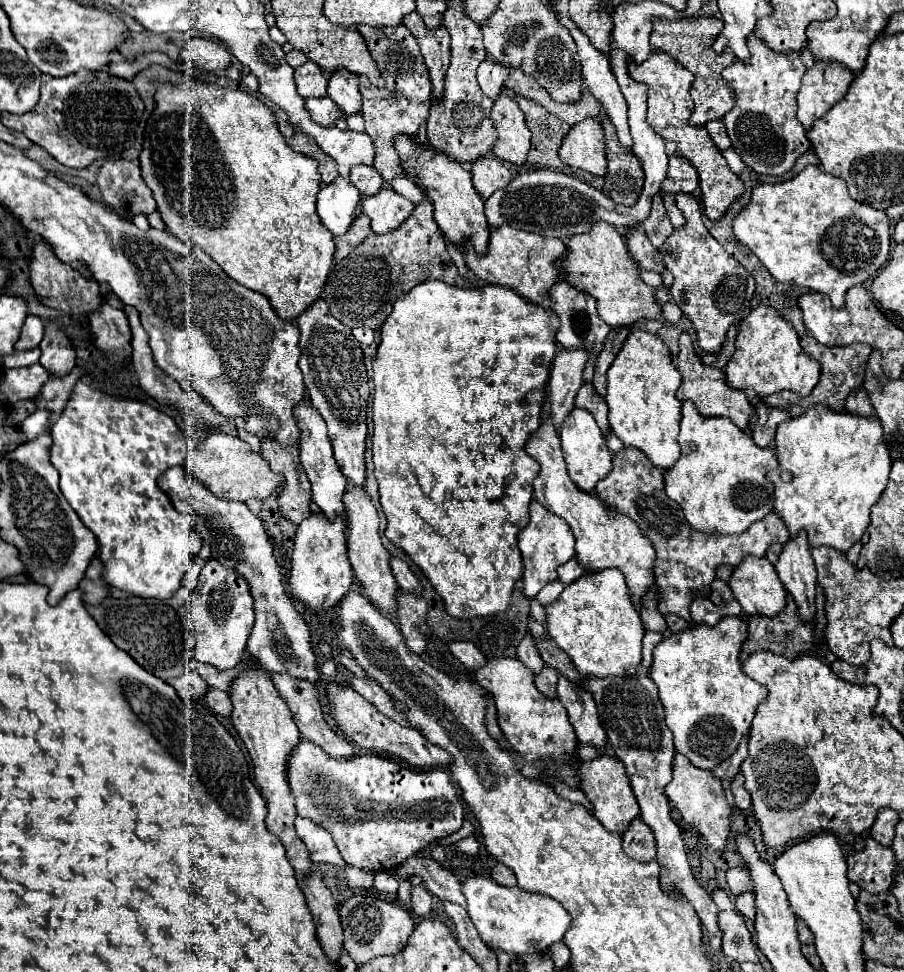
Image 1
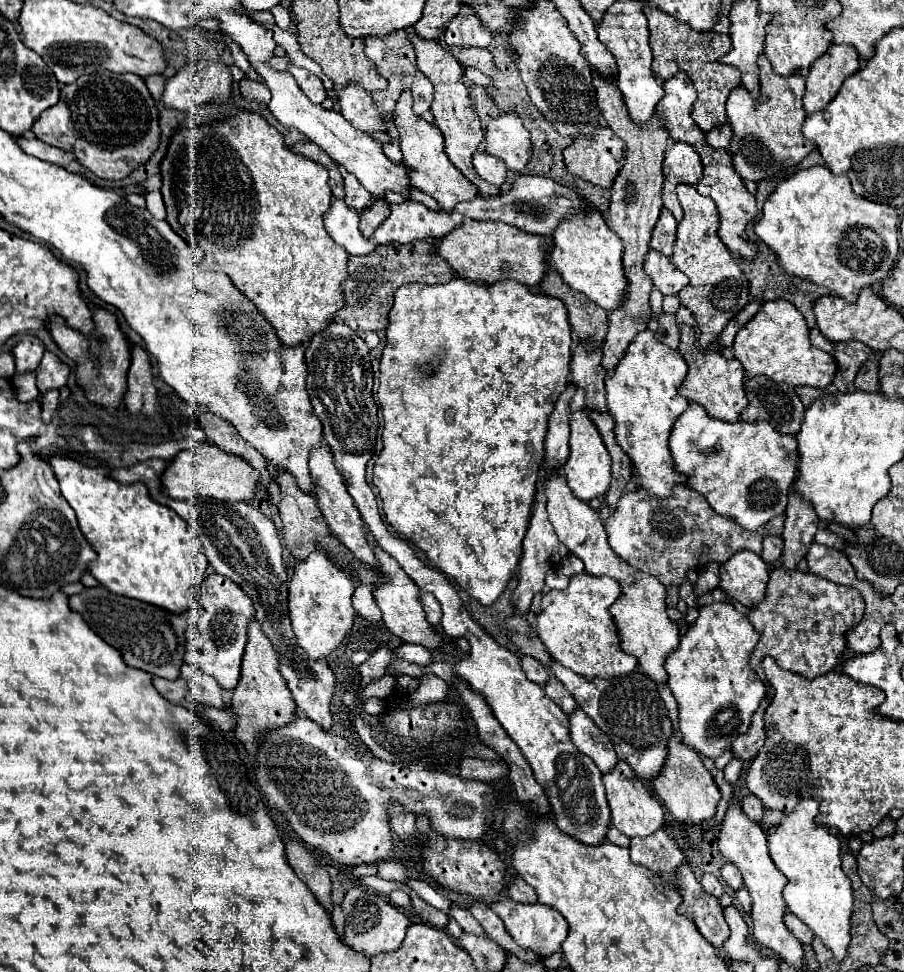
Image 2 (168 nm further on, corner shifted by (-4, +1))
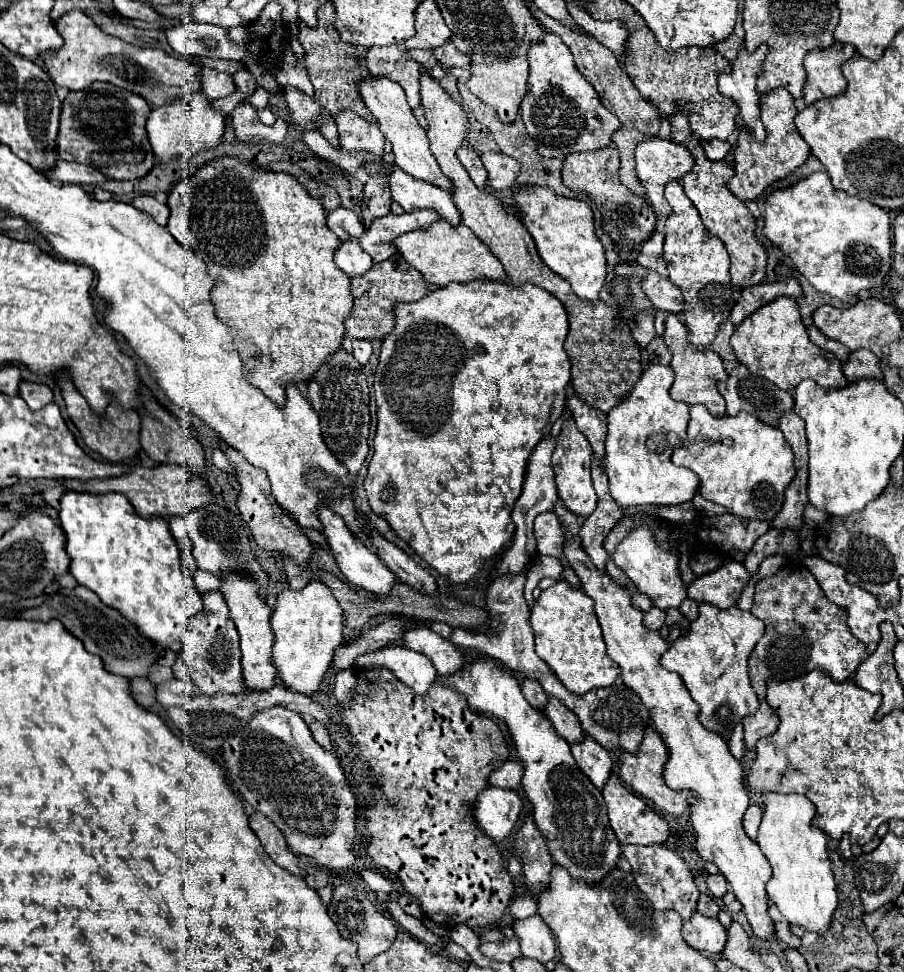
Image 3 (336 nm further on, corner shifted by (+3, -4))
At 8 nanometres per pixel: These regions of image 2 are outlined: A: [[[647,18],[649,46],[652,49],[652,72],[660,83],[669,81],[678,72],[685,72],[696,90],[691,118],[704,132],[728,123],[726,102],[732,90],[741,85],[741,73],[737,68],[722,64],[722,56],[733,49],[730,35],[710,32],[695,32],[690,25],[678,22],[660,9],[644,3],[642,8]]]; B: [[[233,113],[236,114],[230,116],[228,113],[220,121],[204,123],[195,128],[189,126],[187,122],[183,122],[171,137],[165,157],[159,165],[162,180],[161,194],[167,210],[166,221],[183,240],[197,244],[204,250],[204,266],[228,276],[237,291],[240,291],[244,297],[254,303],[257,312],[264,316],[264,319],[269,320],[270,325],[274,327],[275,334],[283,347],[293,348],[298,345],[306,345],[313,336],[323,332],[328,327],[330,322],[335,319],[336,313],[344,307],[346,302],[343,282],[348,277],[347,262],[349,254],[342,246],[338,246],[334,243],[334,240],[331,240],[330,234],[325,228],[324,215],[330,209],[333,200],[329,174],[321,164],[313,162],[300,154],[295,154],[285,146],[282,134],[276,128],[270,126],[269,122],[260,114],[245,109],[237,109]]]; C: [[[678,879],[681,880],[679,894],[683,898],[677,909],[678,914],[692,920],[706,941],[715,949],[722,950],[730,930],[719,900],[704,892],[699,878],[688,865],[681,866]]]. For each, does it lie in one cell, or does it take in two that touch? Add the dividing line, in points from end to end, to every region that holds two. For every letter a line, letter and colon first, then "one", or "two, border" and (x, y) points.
A: one
B: one
C: one

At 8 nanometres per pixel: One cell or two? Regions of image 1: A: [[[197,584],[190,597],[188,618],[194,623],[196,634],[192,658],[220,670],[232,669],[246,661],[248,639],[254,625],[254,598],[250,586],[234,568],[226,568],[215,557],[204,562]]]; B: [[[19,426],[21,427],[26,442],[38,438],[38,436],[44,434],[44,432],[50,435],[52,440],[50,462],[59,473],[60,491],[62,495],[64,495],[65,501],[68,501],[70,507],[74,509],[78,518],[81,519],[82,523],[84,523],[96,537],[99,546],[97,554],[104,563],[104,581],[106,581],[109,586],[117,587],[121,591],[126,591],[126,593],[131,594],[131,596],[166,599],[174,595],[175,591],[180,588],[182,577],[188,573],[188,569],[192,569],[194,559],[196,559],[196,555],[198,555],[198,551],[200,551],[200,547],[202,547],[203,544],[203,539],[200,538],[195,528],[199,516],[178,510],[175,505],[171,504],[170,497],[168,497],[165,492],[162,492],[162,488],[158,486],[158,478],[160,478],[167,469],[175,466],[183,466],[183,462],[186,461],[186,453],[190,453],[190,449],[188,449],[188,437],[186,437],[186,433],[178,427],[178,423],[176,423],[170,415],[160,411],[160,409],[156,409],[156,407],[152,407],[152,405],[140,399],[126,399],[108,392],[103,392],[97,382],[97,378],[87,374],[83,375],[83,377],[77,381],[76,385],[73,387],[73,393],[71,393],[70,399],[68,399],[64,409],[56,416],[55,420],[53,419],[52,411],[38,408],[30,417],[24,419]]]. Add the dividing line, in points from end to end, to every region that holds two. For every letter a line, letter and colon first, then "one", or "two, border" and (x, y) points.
A: one
B: one

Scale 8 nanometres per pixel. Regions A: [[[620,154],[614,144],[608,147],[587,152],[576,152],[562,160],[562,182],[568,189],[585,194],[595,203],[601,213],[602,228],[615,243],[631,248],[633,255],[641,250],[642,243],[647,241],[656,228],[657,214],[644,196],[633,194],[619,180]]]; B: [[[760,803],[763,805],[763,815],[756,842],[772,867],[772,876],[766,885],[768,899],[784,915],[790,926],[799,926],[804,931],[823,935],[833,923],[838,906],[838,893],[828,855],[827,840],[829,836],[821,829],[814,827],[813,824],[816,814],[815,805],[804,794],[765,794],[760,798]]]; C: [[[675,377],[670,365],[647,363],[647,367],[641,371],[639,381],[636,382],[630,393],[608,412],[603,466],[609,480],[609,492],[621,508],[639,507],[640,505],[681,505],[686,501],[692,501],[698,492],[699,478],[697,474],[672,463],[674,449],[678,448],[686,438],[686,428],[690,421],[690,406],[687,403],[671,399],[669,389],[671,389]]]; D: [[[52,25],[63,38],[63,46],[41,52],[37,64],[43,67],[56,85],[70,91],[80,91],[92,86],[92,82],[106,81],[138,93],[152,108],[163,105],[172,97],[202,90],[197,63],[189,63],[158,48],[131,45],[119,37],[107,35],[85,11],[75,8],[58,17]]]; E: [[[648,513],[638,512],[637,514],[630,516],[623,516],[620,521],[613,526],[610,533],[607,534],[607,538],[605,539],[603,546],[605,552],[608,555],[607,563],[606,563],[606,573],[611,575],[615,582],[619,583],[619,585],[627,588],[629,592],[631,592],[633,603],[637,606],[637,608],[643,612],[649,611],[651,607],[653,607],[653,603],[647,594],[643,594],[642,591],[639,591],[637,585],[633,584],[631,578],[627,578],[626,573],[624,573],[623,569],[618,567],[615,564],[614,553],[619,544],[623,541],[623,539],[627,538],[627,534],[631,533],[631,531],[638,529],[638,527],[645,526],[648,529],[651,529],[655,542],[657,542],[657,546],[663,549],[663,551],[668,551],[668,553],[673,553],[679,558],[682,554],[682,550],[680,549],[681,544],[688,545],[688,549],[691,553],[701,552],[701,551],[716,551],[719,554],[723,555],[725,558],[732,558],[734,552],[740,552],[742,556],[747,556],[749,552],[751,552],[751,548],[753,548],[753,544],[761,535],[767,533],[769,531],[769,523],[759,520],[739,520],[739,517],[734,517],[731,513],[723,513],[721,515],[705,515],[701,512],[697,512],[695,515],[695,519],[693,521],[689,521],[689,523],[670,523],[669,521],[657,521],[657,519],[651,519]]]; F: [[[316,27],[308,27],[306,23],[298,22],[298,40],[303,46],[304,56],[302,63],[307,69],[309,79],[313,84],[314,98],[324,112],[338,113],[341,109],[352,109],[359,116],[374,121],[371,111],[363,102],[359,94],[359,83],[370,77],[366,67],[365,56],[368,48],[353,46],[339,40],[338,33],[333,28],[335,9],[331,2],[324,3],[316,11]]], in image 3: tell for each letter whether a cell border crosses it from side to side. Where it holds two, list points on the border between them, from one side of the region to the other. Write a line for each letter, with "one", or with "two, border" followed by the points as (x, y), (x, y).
A: one
B: one
C: one
D: one
E: one
F: one

